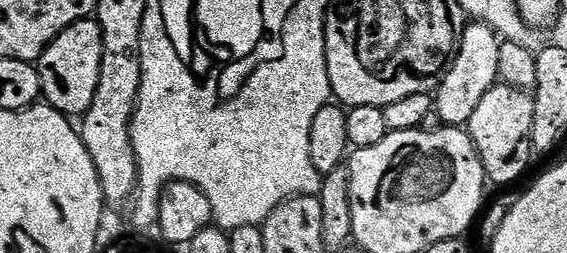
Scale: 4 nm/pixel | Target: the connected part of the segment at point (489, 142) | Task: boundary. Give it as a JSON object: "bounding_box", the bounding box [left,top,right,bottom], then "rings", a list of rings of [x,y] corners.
{"bounding_box":[466,82,536,184],"rings":[[[497,82],[486,97],[482,97],[478,109],[474,109],[474,117],[470,117],[466,130],[480,155],[489,184],[512,183],[522,178],[524,170],[531,165],[534,158],[532,130],[535,104],[536,100],[529,92]]]}

